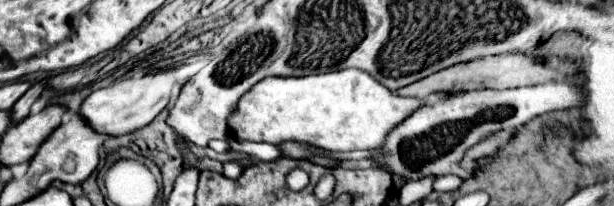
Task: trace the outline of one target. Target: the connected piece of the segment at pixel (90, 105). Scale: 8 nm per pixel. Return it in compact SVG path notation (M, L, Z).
M174 68L160 70L156 74L146 74L142 78L116 80L112 86L92 92L84 100L80 112L92 124L92 128L96 128L98 132L122 136L122 134L142 128L142 126L148 126L164 108L172 108L174 106L174 88L176 88L176 92L180 92L186 86L186 82L188 80L178 82L174 78Z

